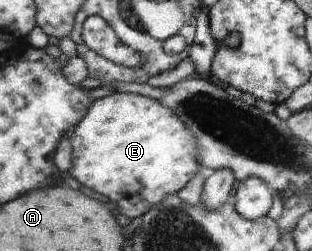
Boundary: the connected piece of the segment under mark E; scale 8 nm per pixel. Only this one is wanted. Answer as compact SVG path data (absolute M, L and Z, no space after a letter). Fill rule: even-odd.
M116 92L107 97L95 99L92 105L90 105L88 113L84 115L84 119L76 125L74 133L70 136L70 141L73 149L72 161L74 161L74 165L70 167L70 175L76 179L78 188L82 188L86 192L102 198L114 209L123 224L135 225L146 211L150 211L150 208L154 204L160 203L166 195L176 195L194 179L196 173L200 173L203 170L203 166L198 163L198 145L196 145L196 139L194 139L194 135L190 133L190 129L188 129L170 109L166 109L160 101L136 93Z

